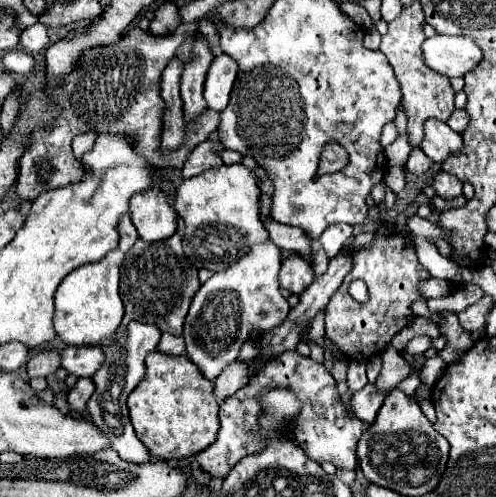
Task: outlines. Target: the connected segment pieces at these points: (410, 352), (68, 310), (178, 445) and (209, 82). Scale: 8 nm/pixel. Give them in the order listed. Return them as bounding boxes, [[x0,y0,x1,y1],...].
[[405,336,431,358],[53,250,123,346],[127,352,219,460],[205,54,237,112]]

